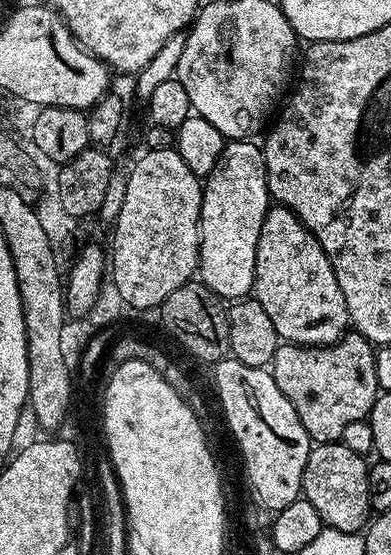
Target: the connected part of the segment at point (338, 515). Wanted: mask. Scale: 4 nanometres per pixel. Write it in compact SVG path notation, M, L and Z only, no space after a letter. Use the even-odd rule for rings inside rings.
M321 443L312 446L305 461L302 498L317 509L324 527L332 527L341 533L359 533L368 526L373 512L369 501L368 460L353 453L342 443Z

